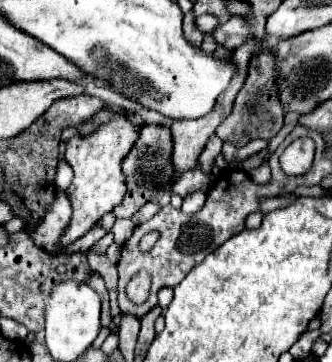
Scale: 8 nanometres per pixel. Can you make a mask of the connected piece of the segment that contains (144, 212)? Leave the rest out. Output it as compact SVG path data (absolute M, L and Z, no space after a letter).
M150 201L148 205L140 207L140 209L138 209L138 213L134 213L134 217L132 217L132 219L134 219L136 223L142 223L142 221L148 221L148 217L152 217L152 215L154 215L154 213L156 213L158 209L160 209L160 207L158 207L156 203L152 203L152 201Z

